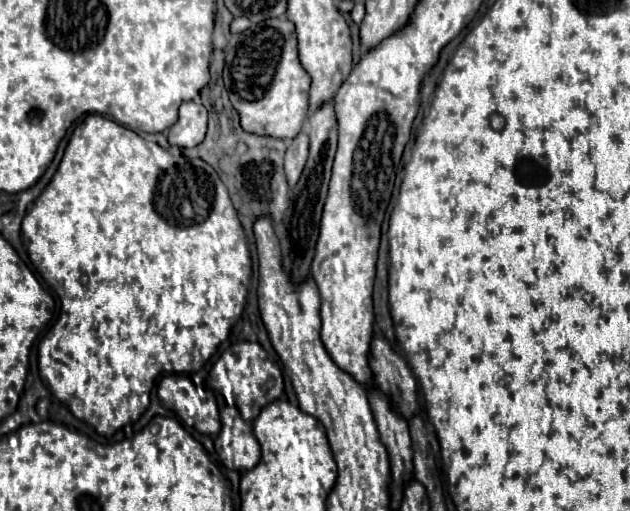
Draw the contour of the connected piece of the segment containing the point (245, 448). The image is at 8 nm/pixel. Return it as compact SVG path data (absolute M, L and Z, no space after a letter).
M221 406L221 430L214 441L220 462L229 470L249 470L261 458L261 448L253 436L253 426L241 420L233 406Z

